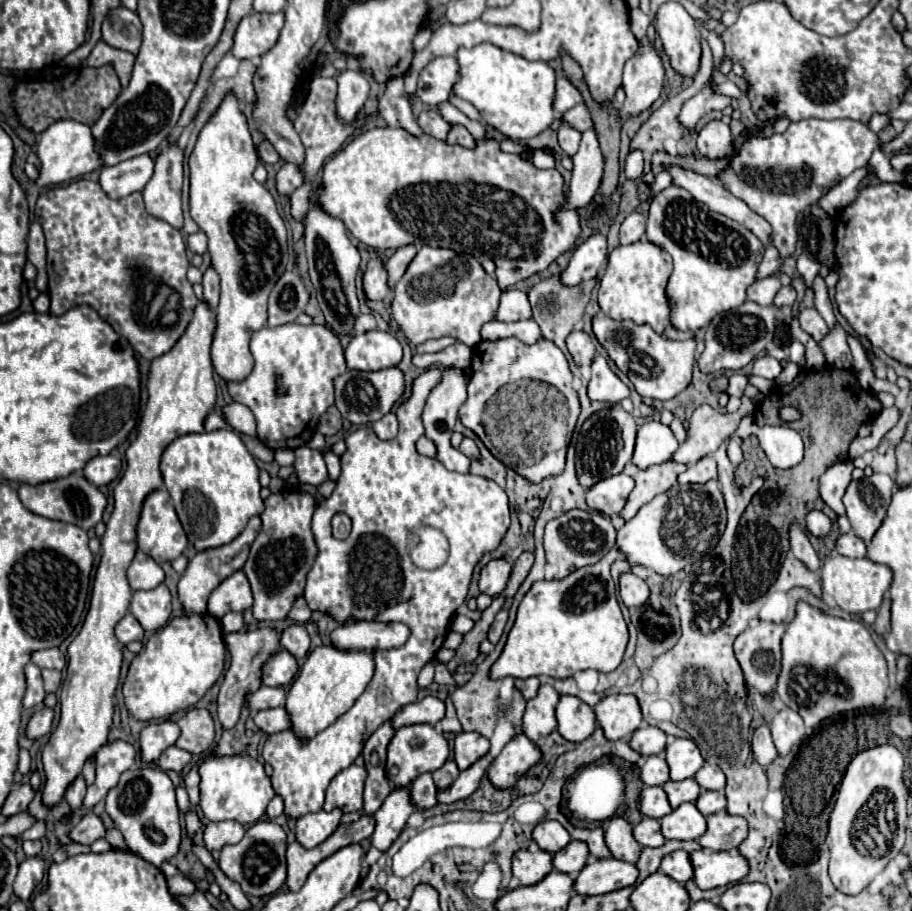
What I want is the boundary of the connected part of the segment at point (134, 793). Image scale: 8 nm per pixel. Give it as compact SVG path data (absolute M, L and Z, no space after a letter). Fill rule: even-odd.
M132 767L124 771L118 785L112 787L106 795L106 813L122 831L128 849L148 863L160 867L178 853L182 835L174 783L158 767Z

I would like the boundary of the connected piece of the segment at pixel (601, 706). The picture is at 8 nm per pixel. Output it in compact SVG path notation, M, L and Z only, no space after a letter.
M608 695L594 707L594 711L598 725L612 741L630 737L642 723L642 709L634 695Z

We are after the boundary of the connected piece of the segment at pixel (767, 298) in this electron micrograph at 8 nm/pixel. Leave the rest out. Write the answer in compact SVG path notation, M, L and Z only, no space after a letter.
M770 275L766 279L760 279L760 281L754 281L752 287L748 287L746 291L746 299L748 301L754 301L758 305L772 305L774 301L774 295L778 293L778 289L782 287L778 275Z

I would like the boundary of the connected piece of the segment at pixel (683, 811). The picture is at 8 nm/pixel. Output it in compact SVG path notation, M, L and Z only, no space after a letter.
M682 803L670 815L660 819L666 839L700 839L706 833L706 817L694 803Z

